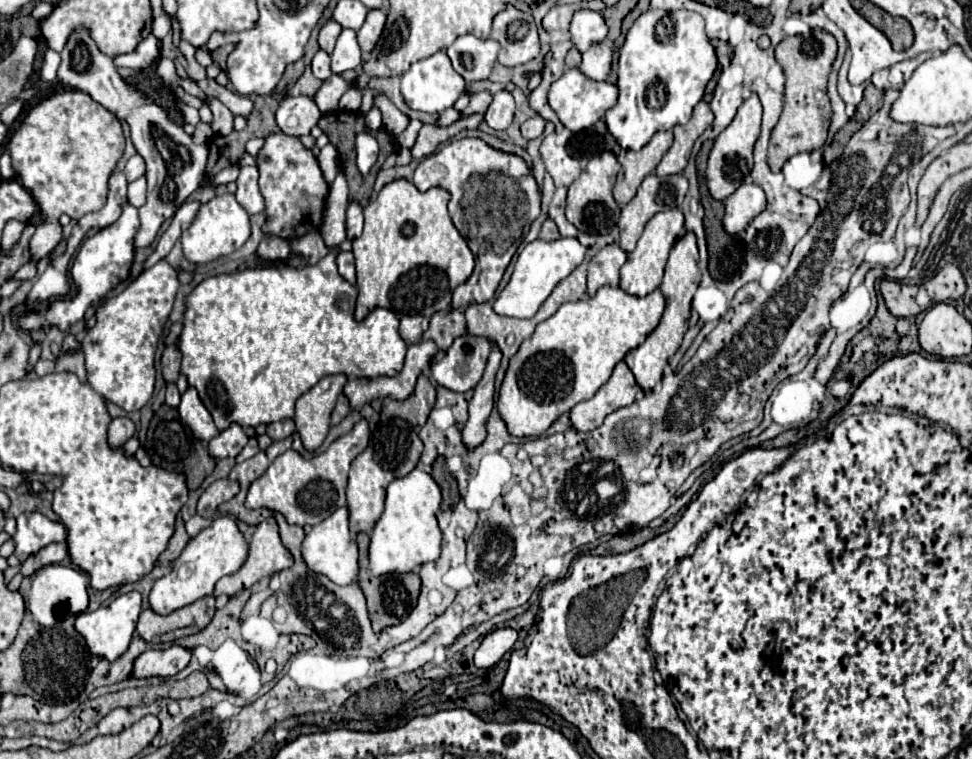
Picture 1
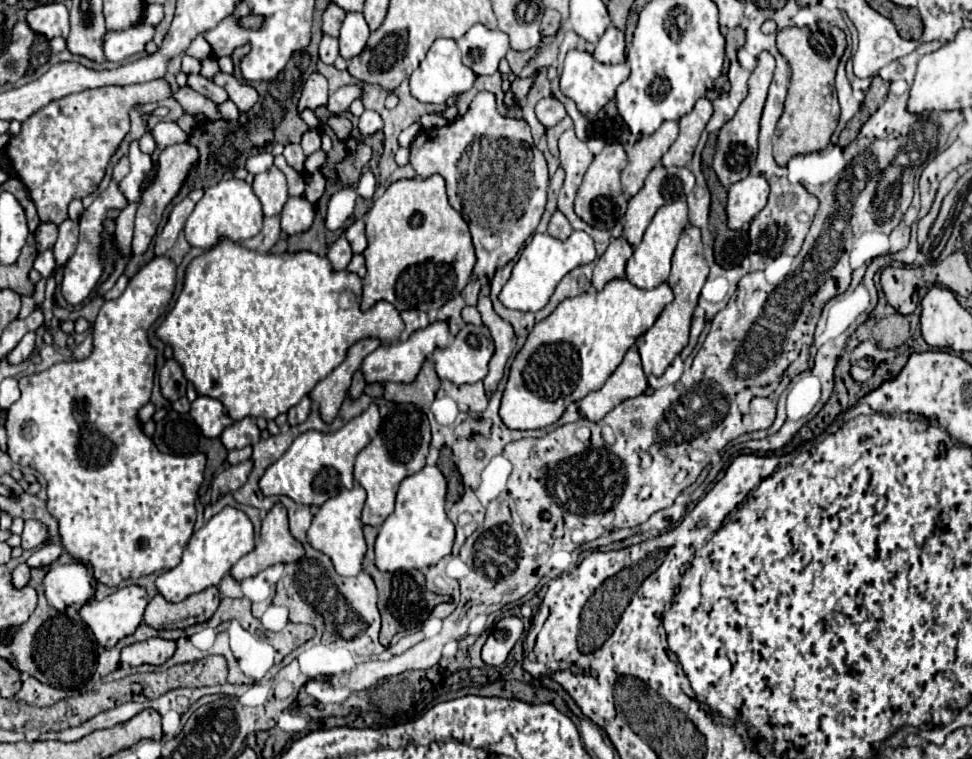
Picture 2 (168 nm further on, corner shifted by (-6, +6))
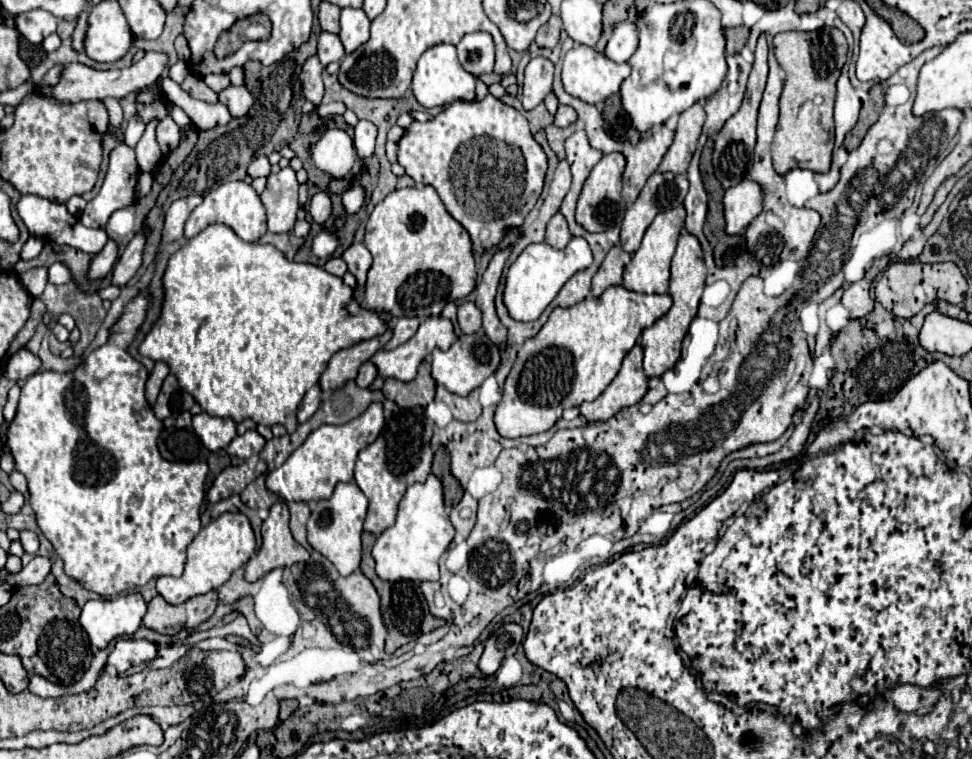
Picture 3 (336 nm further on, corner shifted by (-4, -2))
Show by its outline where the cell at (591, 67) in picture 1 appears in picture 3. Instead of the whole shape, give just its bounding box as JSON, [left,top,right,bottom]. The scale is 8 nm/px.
[605,18,637,64]

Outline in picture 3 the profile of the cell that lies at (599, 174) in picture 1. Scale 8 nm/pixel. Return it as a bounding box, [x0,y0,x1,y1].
[575,152,625,232]

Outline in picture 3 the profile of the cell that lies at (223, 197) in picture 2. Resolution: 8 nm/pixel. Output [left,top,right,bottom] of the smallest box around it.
[185,182,267,242]

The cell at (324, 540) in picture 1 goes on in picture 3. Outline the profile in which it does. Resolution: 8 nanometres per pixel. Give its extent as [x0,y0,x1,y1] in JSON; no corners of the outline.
[307,482,367,576]

